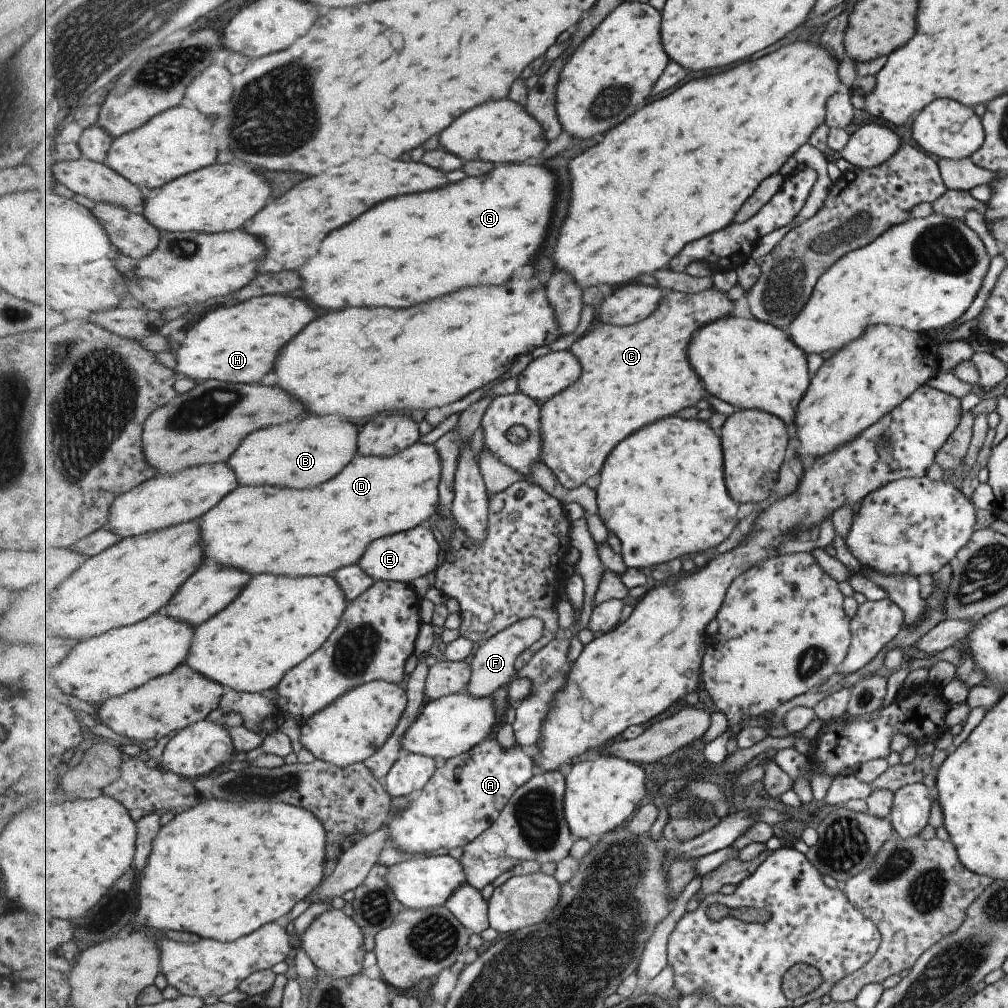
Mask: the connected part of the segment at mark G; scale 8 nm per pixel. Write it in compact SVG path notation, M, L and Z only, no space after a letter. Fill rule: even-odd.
M511 163L509 165L496 166L493 172L483 174L483 176L465 177L457 184L433 190L433 192L421 192L421 194L409 194L409 196L399 196L399 198L391 198L379 206L375 206L373 210L369 210L367 214L359 216L355 222L335 230L335 234L329 234L323 240L323 246L319 248L319 254L315 254L315 258L311 258L309 264L299 268L299 274L303 276L303 290L305 296L319 306L321 310L345 310L351 306L357 308L377 308L377 306L389 306L389 308L411 308L417 304L423 304L427 300L435 300L439 296L447 296L451 292L457 292L461 288L469 288L469 286L491 286L491 284L503 284L511 278L511 274L525 266L527 262L531 262L531 258L537 254L539 246L545 240L547 234L547 226L551 220L551 212L553 212L553 202L555 202L555 176L553 172L549 172L545 163L539 166L525 165L519 163Z

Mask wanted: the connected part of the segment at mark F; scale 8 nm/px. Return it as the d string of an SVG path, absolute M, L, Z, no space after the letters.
M531 617L526 621L516 622L507 630L503 630L502 633L495 634L495 637L481 643L470 662L474 673L467 692L477 696L477 698L483 698L493 696L503 686L509 687L518 676L519 670L516 661L527 648L533 646L543 636L543 630L545 630L545 622L537 617Z

